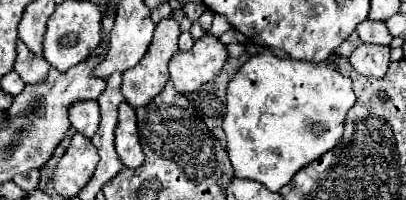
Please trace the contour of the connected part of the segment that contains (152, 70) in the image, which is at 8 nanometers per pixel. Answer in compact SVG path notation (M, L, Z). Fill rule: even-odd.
M170 17L170 19L162 19L156 29L154 29L154 39L146 51L146 55L140 59L140 63L128 71L122 73L122 95L126 99L128 105L132 107L144 107L148 105L166 85L166 81L170 79L170 73L168 73L168 61L170 57L178 51L178 35L180 35L180 27L178 23Z

